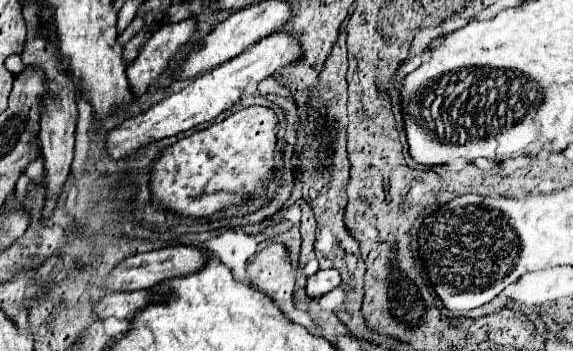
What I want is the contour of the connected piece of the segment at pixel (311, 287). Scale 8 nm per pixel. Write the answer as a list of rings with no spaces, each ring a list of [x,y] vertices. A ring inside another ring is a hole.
[[[325,269],[325,271],[317,271],[313,277],[309,277],[305,291],[307,291],[309,297],[319,299],[321,295],[335,289],[339,283],[341,283],[339,271],[337,269]]]

